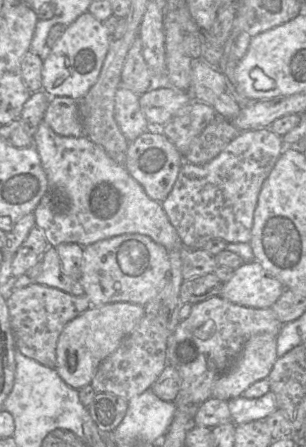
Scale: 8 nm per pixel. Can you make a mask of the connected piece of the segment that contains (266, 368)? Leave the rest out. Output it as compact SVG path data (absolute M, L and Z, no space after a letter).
M268 333L252 336L234 363L215 381L212 397L230 401L255 382L268 379L278 359L277 337Z

